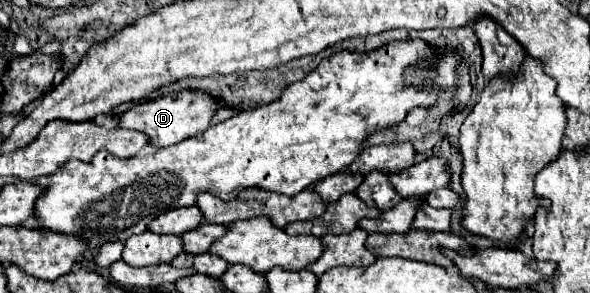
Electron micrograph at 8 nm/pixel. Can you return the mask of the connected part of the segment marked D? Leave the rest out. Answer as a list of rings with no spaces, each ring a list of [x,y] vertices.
[[[182,90],[176,94],[166,94],[166,96],[158,96],[158,98],[134,104],[130,110],[118,116],[118,126],[138,130],[148,136],[152,146],[164,148],[164,146],[178,144],[184,138],[202,134],[210,126],[210,118],[216,112],[216,106],[218,106],[216,100],[206,92]]]

